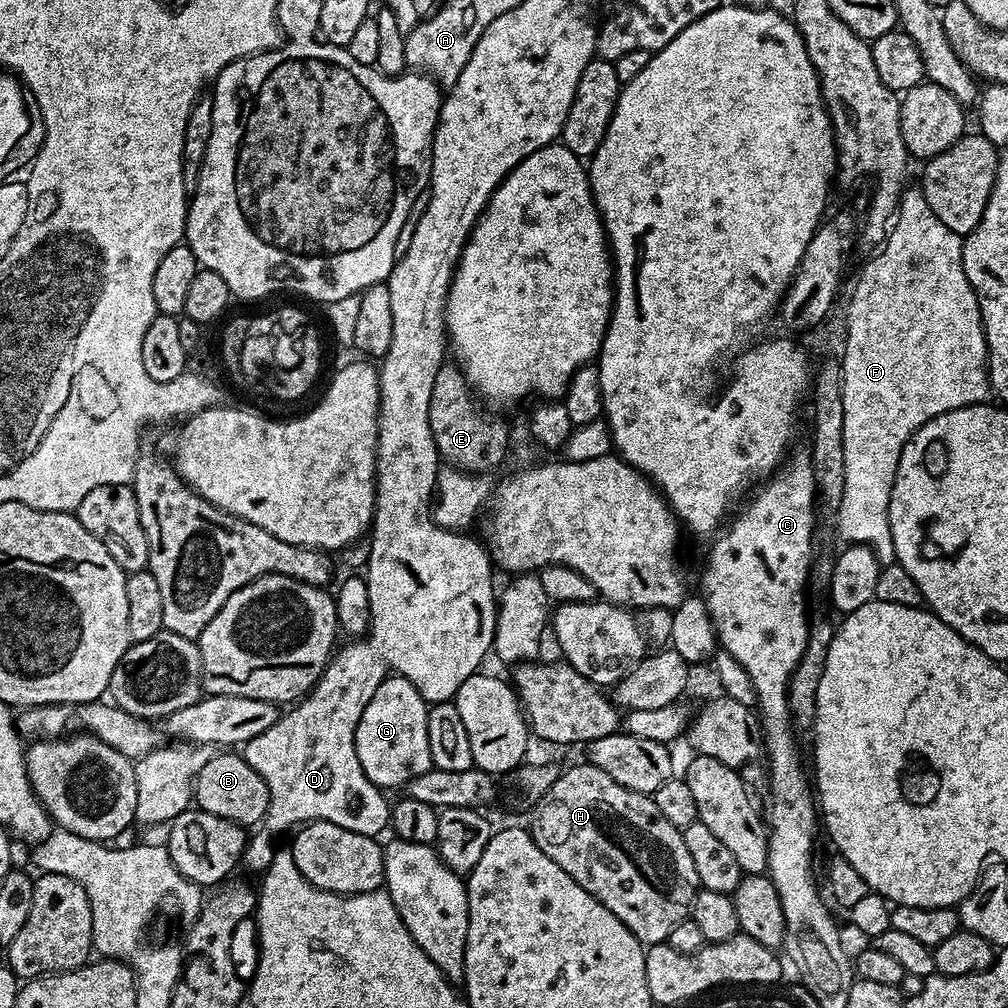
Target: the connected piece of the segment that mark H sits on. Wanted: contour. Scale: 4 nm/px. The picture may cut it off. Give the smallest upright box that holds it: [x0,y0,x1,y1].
[530,762,700,944]

